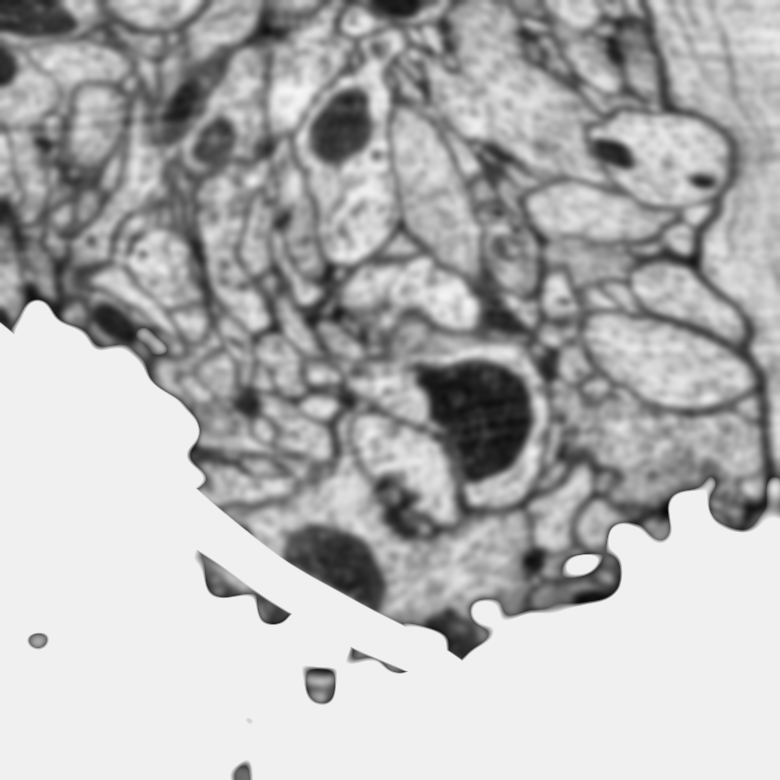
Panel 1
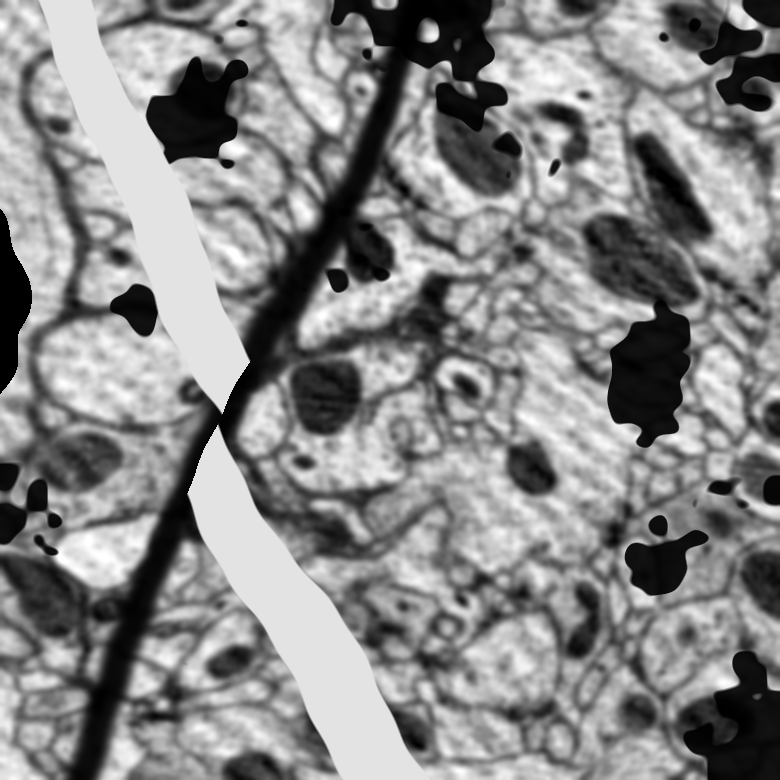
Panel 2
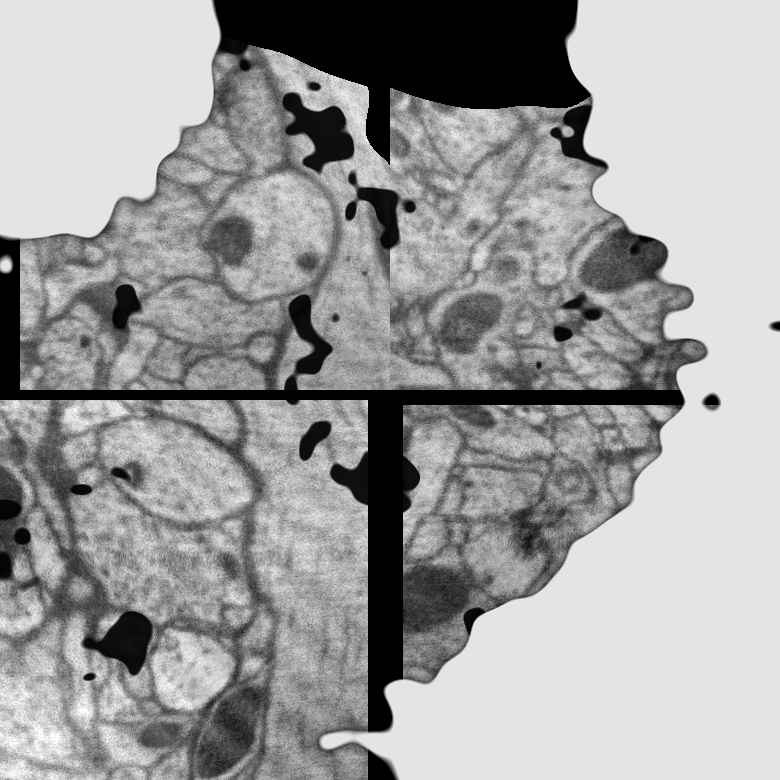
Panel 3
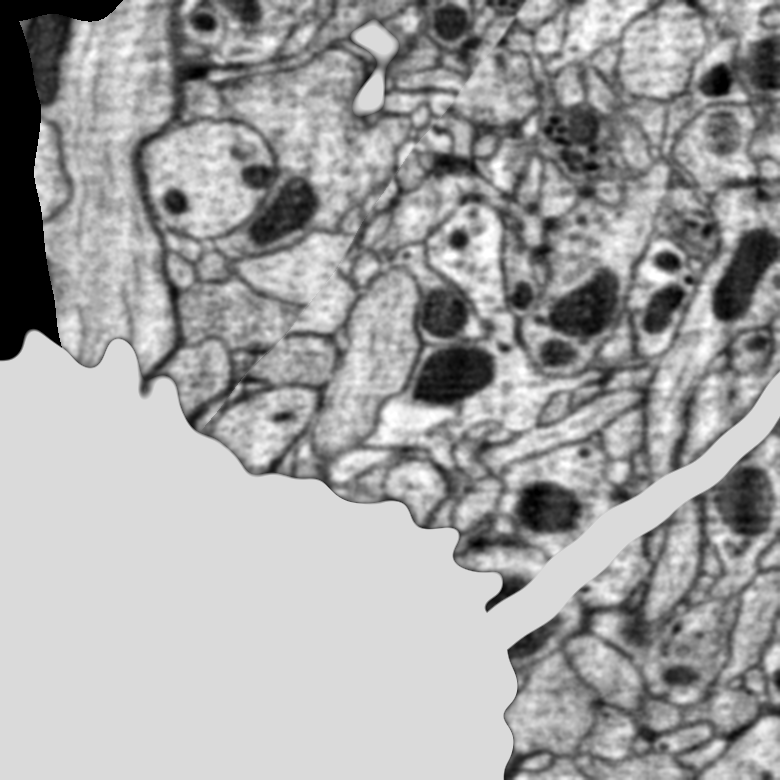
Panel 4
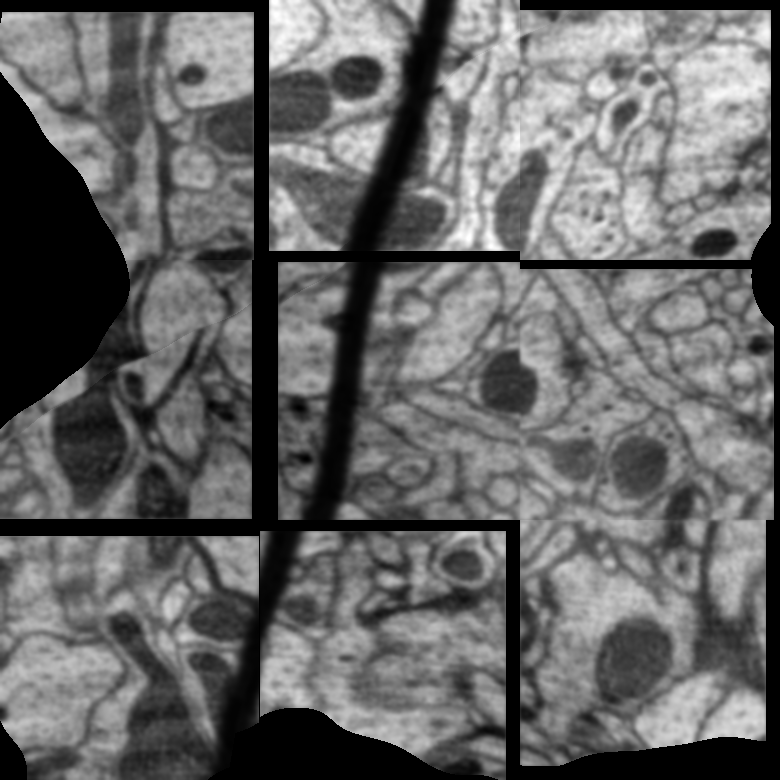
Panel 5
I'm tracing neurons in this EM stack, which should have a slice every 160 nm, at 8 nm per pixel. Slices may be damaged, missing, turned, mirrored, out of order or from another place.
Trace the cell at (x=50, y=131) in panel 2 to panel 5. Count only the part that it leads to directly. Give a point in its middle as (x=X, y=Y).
(x=221, y=49)

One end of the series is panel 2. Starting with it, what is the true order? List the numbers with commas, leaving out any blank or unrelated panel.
2, 3, 1, 4, 5

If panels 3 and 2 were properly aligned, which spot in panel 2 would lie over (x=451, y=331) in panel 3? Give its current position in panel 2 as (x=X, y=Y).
(x=672, y=278)

